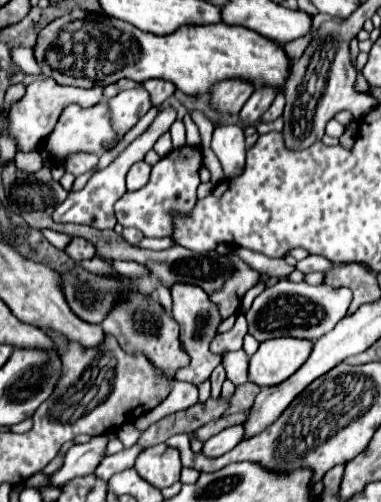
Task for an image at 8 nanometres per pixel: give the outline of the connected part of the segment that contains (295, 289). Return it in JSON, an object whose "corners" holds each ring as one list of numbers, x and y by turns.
{"corners":[[286,278,278,280,274,286,266,288,256,300,252,302,246,320,248,320,248,332,258,340,270,340,280,336,290,338,302,338,316,342,320,336,330,332,348,312,352,300,352,292,348,288,332,288,326,284,310,286,306,282,288,282]]}

